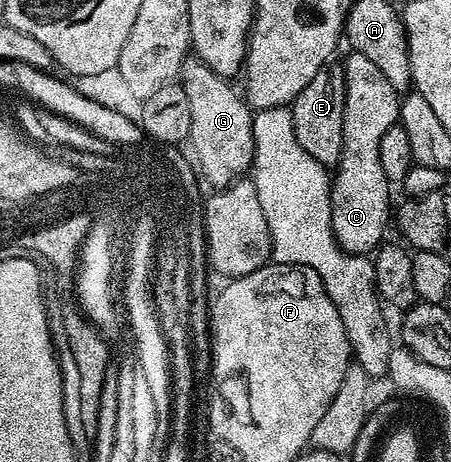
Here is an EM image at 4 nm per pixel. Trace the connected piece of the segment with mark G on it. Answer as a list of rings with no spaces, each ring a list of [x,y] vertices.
[[[188,55],[179,73],[189,103],[188,145],[196,153],[199,174],[215,188],[227,188],[253,166],[254,122],[249,104],[230,87],[227,78],[212,72],[198,57]]]

